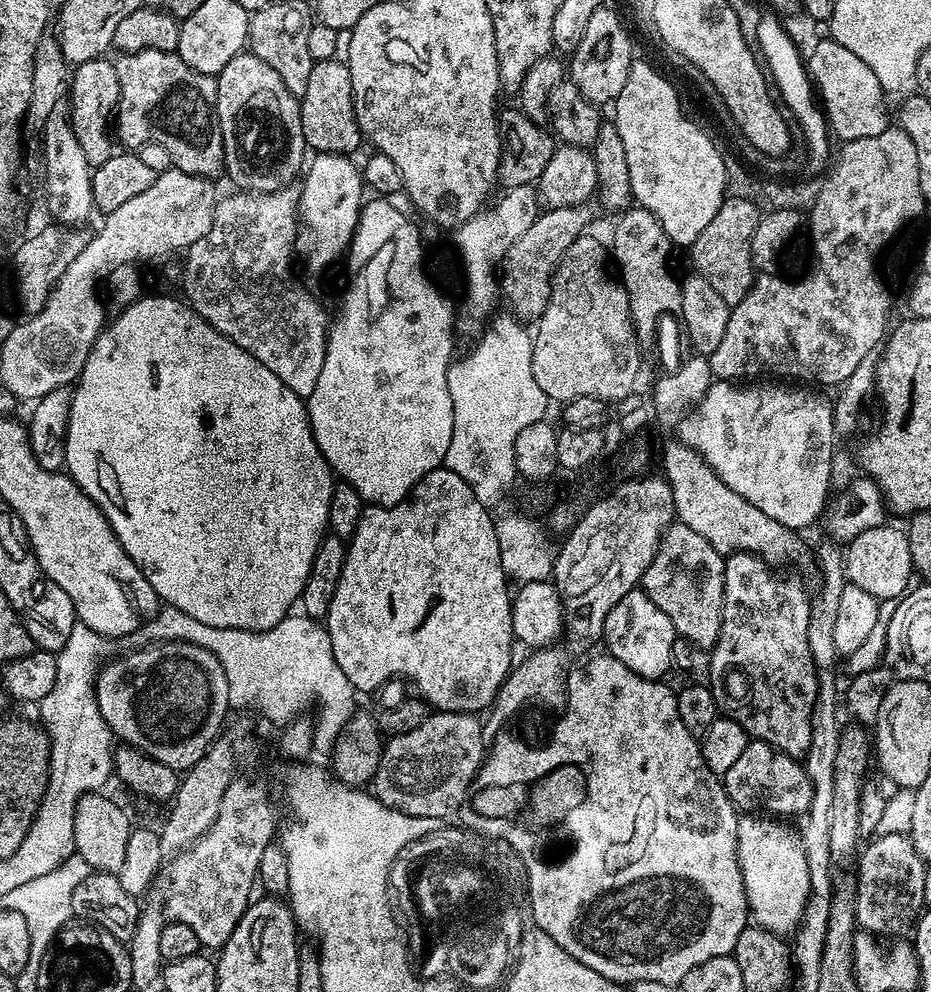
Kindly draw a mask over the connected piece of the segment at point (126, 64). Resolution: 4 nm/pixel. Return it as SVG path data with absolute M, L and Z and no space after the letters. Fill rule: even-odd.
M134 52L115 61L120 83L120 101L115 110L114 132L120 135L125 149L139 150L147 144L164 147L172 159L172 167L191 176L216 178L224 167L224 139L216 117L216 82L186 66L179 55L171 52Z

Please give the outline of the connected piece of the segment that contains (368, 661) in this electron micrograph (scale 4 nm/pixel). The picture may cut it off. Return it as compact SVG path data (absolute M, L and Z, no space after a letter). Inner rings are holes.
M445 466L435 468L433 472L420 479L412 489L411 496L401 504L395 504L393 508L365 507L362 518L358 522L358 530L351 540L347 541L348 553L326 617L326 627L330 636L330 645L333 646L334 658L337 659L338 666L342 668L357 693L372 692L375 688L382 687L387 680L394 679L395 676L405 676L406 679L412 680L413 686L420 691L419 699L428 701L429 698L442 698L444 700L444 698L456 698L456 688L464 684L464 676L466 676L466 684L468 686L472 684L476 688L476 698L464 698L464 712L480 714L480 711L483 713L491 709L499 690L496 684L500 687L504 685L504 680L513 668L511 644L514 639L511 626L513 597L510 595L510 590L508 592L510 580L502 570L502 554L498 554L496 520L491 514L493 513L490 508L474 496L471 486Z

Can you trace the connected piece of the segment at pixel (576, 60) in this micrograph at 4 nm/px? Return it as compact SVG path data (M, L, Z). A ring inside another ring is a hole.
M601 6L590 18L586 26L586 35L578 42L578 50L571 53L570 78L591 104L597 106L611 105L622 94L622 86L626 86L626 78L632 69L634 53L632 40L614 9Z

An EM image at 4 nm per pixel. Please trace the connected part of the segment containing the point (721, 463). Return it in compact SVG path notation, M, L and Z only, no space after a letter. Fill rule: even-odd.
M716 380L713 382L708 388L708 393L696 403L696 407L691 409L691 411L679 421L679 443L685 444L686 447L695 450L695 452L711 466L714 470L714 474L718 474L718 478L722 478L722 482L726 482L726 486L730 486L730 490L734 490L734 494L742 494L742 498L746 498L746 502L754 502L754 506L758 506L758 510L762 510L762 514L770 514L770 518L774 518L774 522L782 522L782 526L793 530L808 528L815 520L817 523L817 521L821 519L822 513L830 499L832 459L834 457L832 443L838 439L838 433L833 420L833 405L826 397L819 396L819 394L816 393L819 391L809 390L804 386L788 386L792 388L783 388L783 386L780 385L783 383L780 382L756 382L753 384L756 384L753 388L740 388L744 386L736 382L726 380Z

